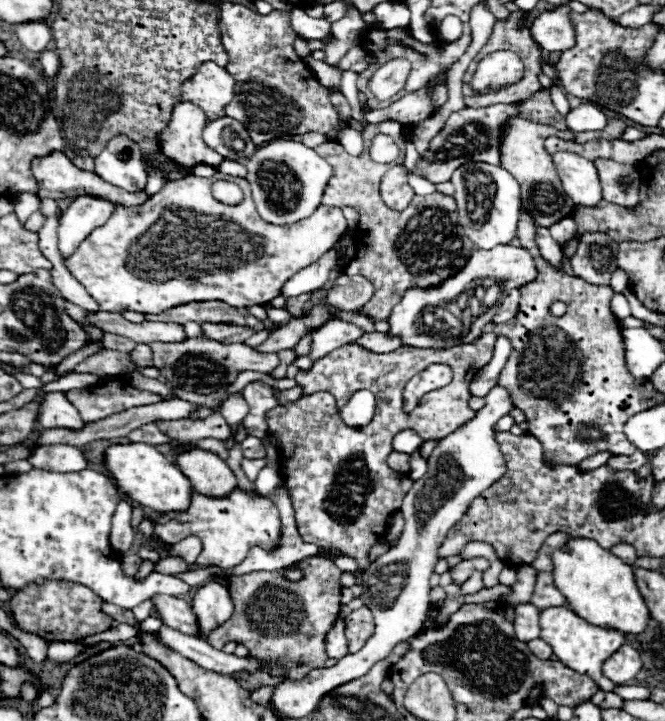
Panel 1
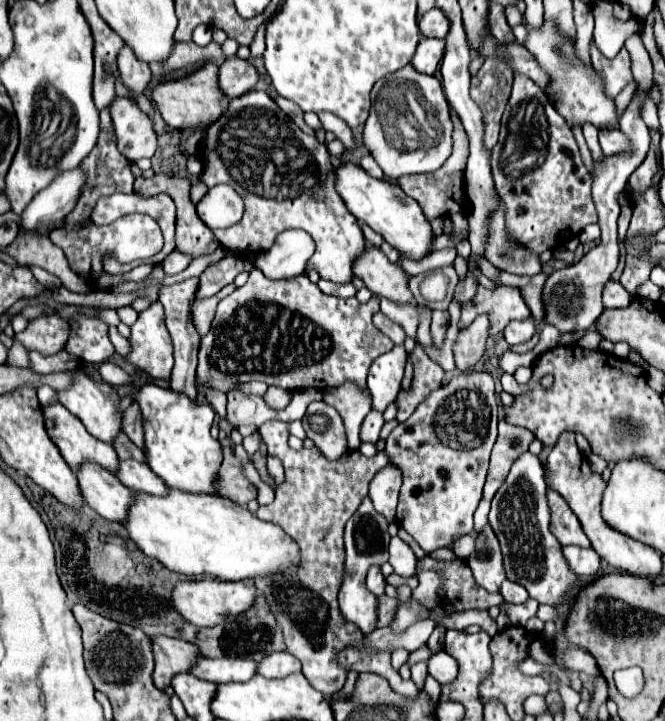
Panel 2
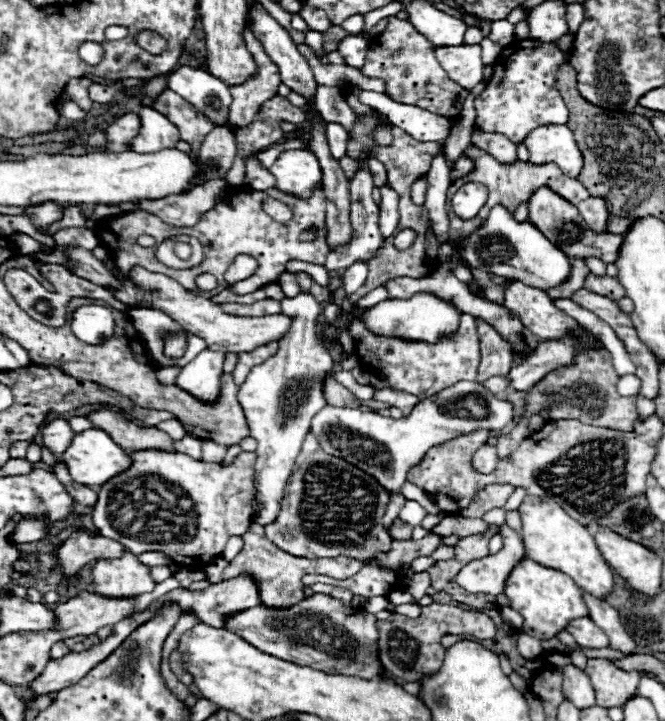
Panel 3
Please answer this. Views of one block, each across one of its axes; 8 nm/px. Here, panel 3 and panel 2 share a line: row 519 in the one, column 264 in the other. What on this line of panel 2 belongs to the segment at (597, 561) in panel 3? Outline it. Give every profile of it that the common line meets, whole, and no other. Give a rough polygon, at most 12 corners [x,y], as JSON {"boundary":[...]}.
{"boundary":[[134,492],[124,528],[194,578],[300,558],[280,526],[218,494]]}

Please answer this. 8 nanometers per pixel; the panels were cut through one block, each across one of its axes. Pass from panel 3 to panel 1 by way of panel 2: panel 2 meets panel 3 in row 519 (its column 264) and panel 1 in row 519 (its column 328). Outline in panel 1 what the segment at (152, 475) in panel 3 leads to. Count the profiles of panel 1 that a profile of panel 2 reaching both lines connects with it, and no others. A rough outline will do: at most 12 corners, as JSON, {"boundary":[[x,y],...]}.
{"boundary":[[194,492],[190,510],[154,518],[168,544],[202,540],[196,564],[232,568],[278,544],[268,498]]}

